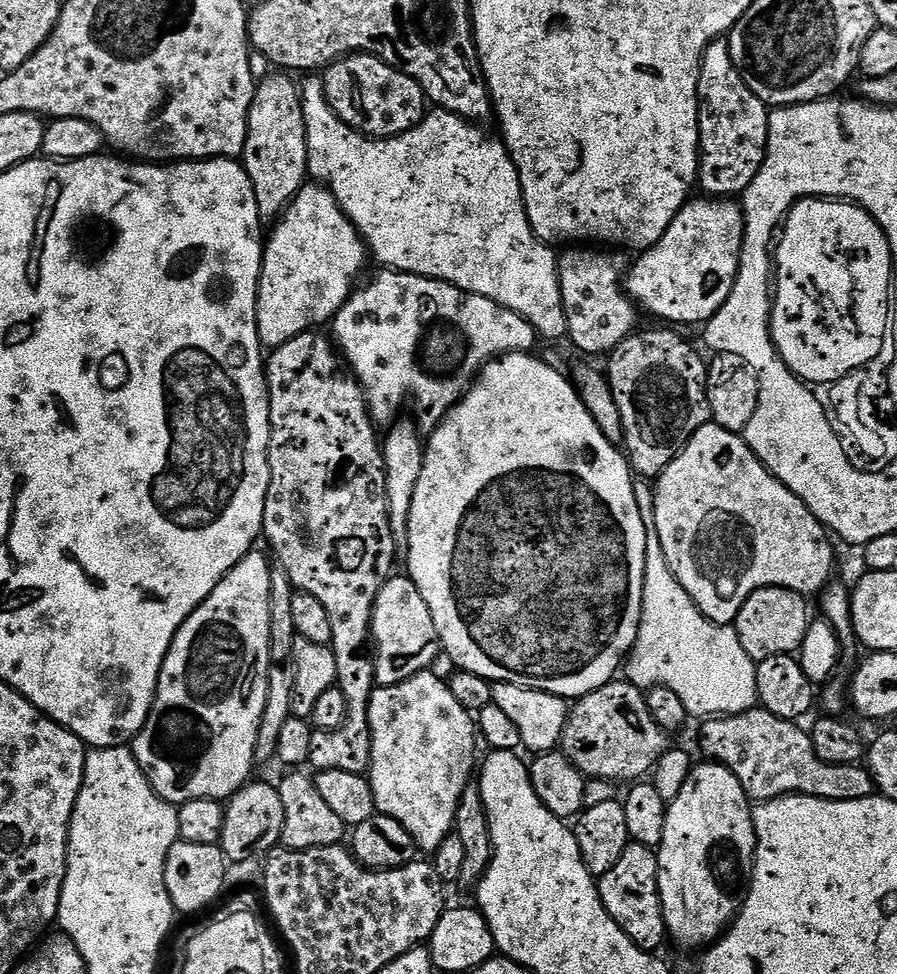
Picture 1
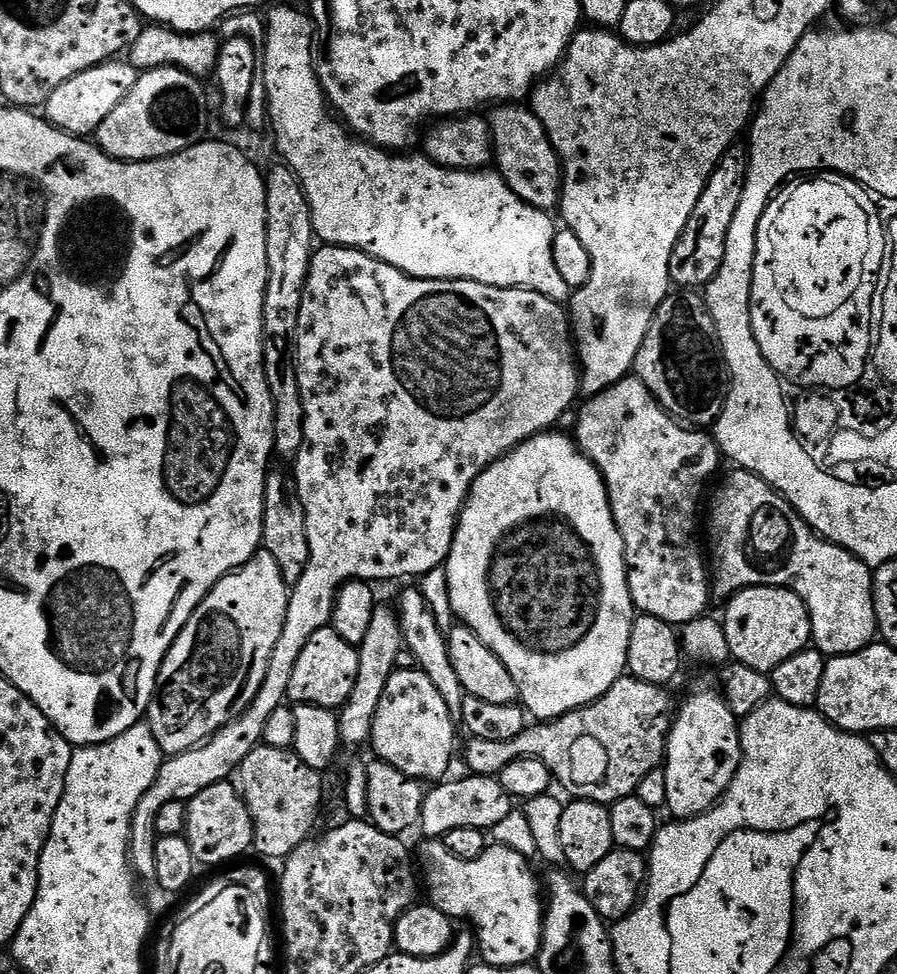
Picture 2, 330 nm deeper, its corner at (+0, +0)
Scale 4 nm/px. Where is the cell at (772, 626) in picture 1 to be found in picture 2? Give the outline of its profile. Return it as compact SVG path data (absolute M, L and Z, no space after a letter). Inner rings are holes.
M743 588L733 596L727 597L722 615L726 646L729 657L750 670L771 672L786 658L794 658L803 648L809 647L812 640L812 620L808 616L808 607L789 588Z

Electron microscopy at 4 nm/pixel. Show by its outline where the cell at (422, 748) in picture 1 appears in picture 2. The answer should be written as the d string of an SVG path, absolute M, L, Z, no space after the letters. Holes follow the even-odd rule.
M416 668L397 670L392 673L390 682L386 682L386 690L382 690L372 723L370 748L376 751L379 759L394 766L394 770L402 770L402 774L410 778L440 782L449 775L452 755L458 752L456 728L458 732L457 721L425 672Z

